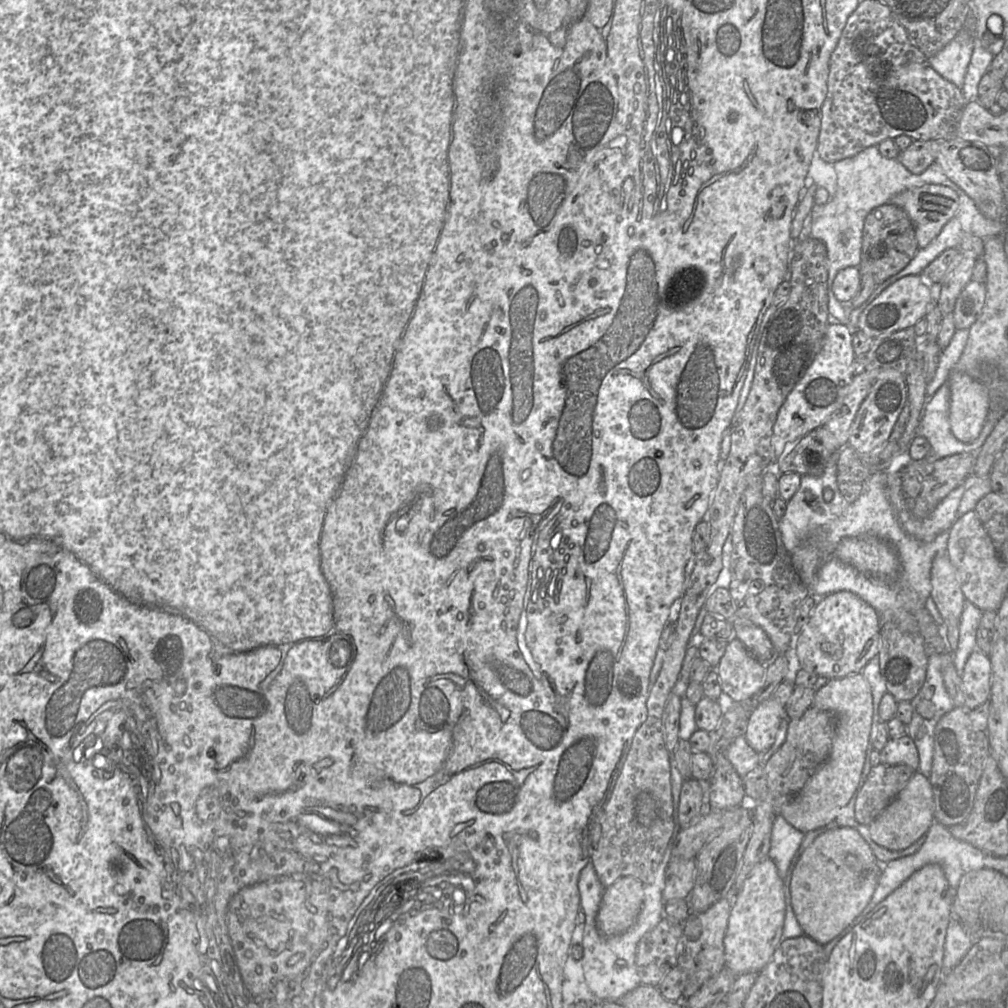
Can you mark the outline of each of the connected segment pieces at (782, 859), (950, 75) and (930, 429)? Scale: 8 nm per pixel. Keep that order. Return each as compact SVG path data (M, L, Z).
M778 814L772 826L769 858L775 863L781 879L787 875L795 853L799 849L805 833L797 830Z
M974 23L973 28L962 28L956 37L947 44L940 52L929 58L929 63L932 68L941 75L944 79L953 83L958 88L962 88L967 67L971 60L974 48Z
M943 384L926 404L924 414L917 427L917 435L926 438L931 445L931 453L926 459L936 460L959 453L978 454L991 434L995 424L987 418L979 437L971 443L959 441L951 432L949 422L950 390Z

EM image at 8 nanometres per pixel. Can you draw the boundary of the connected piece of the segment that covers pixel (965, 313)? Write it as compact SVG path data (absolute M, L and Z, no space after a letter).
M971 280L959 294L953 310L957 329L969 329L980 317L986 301L986 286Z

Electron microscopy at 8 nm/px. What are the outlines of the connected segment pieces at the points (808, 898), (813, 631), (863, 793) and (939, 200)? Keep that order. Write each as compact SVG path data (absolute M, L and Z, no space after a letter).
M837 827L819 835L796 862L789 884L791 906L804 935L823 946L848 928L870 902L882 866L854 828Z
M849 591L819 599L808 623L796 638L795 652L802 667L828 679L843 678L862 671L879 652L881 618L867 602Z
M906 765L872 766L855 801L855 819L870 824L886 809L914 774Z
M926 184L904 190L888 203L903 209L911 219L919 248L928 246L955 216L959 196L951 188Z

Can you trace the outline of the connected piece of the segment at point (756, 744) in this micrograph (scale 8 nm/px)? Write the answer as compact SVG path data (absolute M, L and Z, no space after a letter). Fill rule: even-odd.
M773 697L760 702L750 713L745 729L745 738L751 748L758 753L767 751L775 742L781 722L787 717L786 708Z

